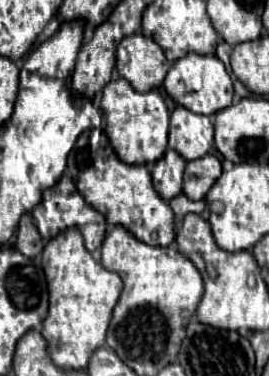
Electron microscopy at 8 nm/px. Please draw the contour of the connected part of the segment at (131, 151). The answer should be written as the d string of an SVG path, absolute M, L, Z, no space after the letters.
M124 78L112 80L102 90L100 110L106 120L104 132L108 134L110 144L122 162L150 166L164 156L164 150L168 146L170 116L168 116L168 108L164 104L162 96L156 90L134 92L134 88L130 86L128 80L124 80Z

